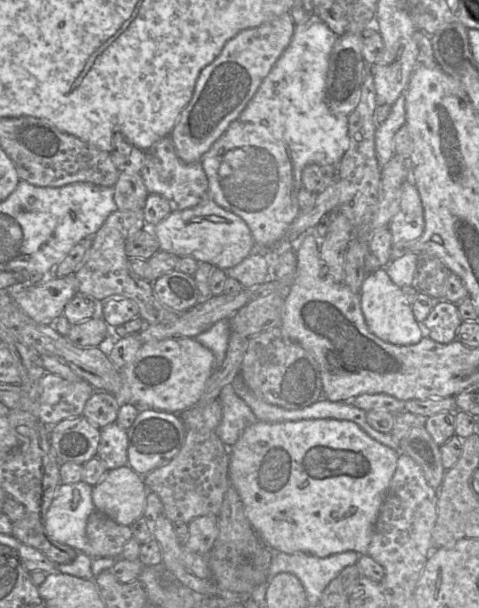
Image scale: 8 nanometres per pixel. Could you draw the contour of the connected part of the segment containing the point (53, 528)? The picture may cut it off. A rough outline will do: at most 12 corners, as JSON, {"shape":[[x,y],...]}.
{"shape":[[60,484],[46,513],[49,538],[92,558],[95,576],[117,557],[97,557],[86,536],[91,485]]}

